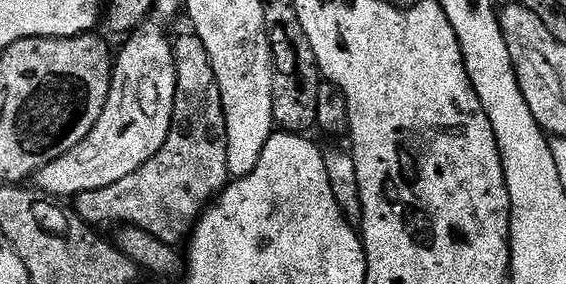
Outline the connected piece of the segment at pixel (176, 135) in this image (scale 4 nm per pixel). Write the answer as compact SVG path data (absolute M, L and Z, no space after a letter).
M186 32L174 39L175 71L177 72L177 88L175 89L175 107L171 131L157 156L153 156L133 176L125 176L125 180L117 180L117 184L109 184L109 188L97 188L93 192L81 192L73 199L73 209L88 226L111 226L114 222L128 226L139 226L145 232L157 236L157 240L168 244L179 244L190 235L199 221L200 214L207 209L224 186L228 185L227 173L227 125L225 124L225 108L221 104L221 88L217 84L217 76L213 72L213 64L209 64L209 52L205 52L205 44L193 32Z

